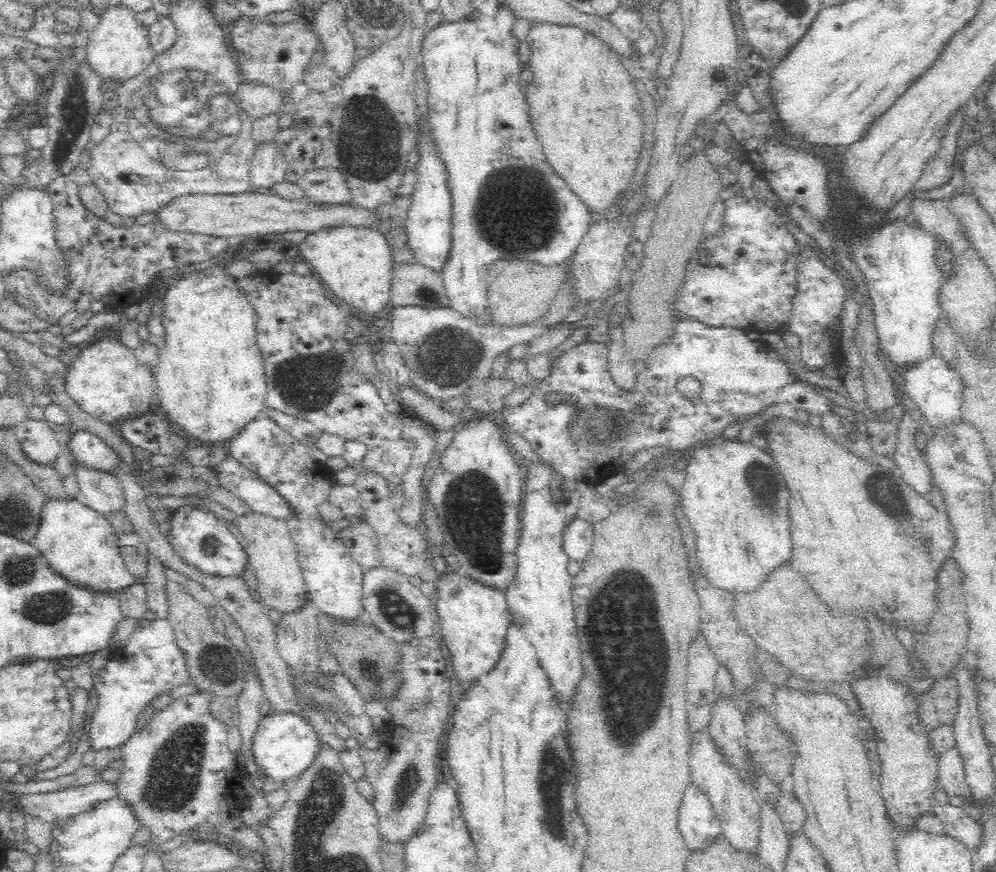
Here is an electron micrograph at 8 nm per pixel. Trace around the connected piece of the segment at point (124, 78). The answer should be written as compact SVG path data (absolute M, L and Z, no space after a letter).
M107 7L97 26L89 31L85 48L86 65L101 83L118 87L136 79L152 64L154 55L148 46L147 28L140 26L134 12L121 7Z

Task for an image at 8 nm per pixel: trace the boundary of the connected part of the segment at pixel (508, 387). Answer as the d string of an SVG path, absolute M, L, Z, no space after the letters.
M489 376L470 386L464 397L468 407L486 414L490 420L496 420L505 407L504 398L514 389L513 382Z

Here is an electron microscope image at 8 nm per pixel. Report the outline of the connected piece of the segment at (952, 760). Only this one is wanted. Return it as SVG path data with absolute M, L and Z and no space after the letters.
M956 748L945 753L937 762L937 788L942 790L947 798L969 800L972 799L972 794L961 764Z

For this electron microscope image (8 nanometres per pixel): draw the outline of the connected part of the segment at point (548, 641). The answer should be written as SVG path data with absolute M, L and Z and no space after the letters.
M540 463L529 465L527 496L523 500L516 552L518 570L513 584L505 593L512 626L524 635L525 642L538 656L540 670L544 679L548 680L551 700L556 708L560 708L560 712L574 708L584 672L571 601L572 578L566 570L569 558L562 552L559 539L562 525L576 515L579 508L579 493L574 482L574 479L566 480L557 471Z

